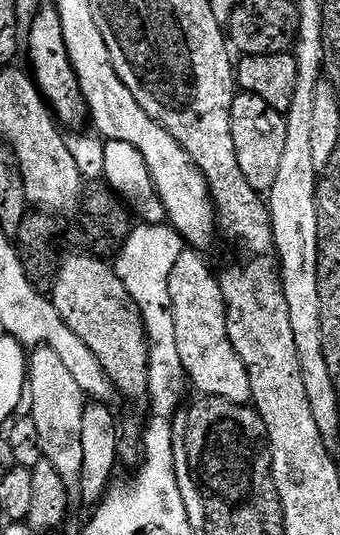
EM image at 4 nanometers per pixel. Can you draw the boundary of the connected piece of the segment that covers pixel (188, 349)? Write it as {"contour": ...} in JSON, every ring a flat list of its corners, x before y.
{"contour":[[185,249,182,256,178,256,178,264,170,271,170,304,174,312,174,336,178,336,178,356,182,356,184,373,191,385,200,389,201,395,209,398,221,398,227,402,233,402,236,406,247,406,252,401,250,392,250,376,246,372,246,364,238,360,238,354,230,344,230,338,226,332,226,312,224,297,220,295,219,277,208,267,203,253,195,249]]}

